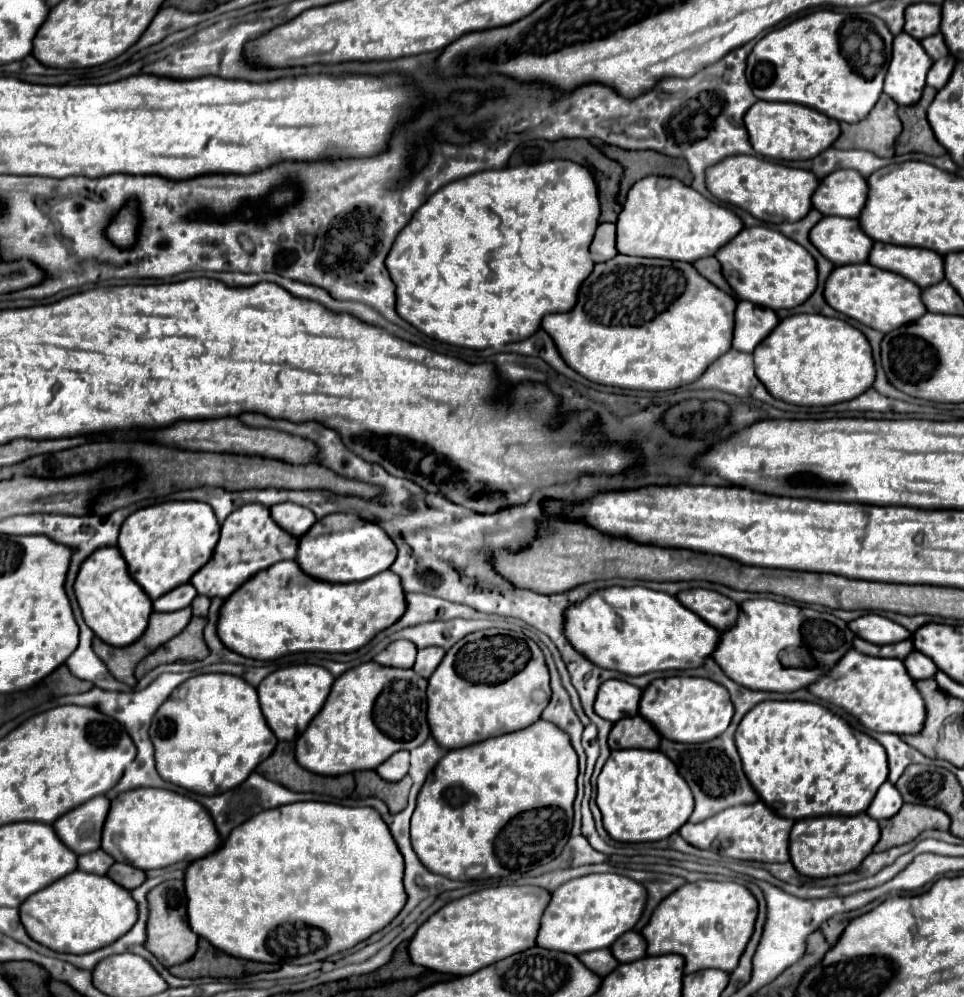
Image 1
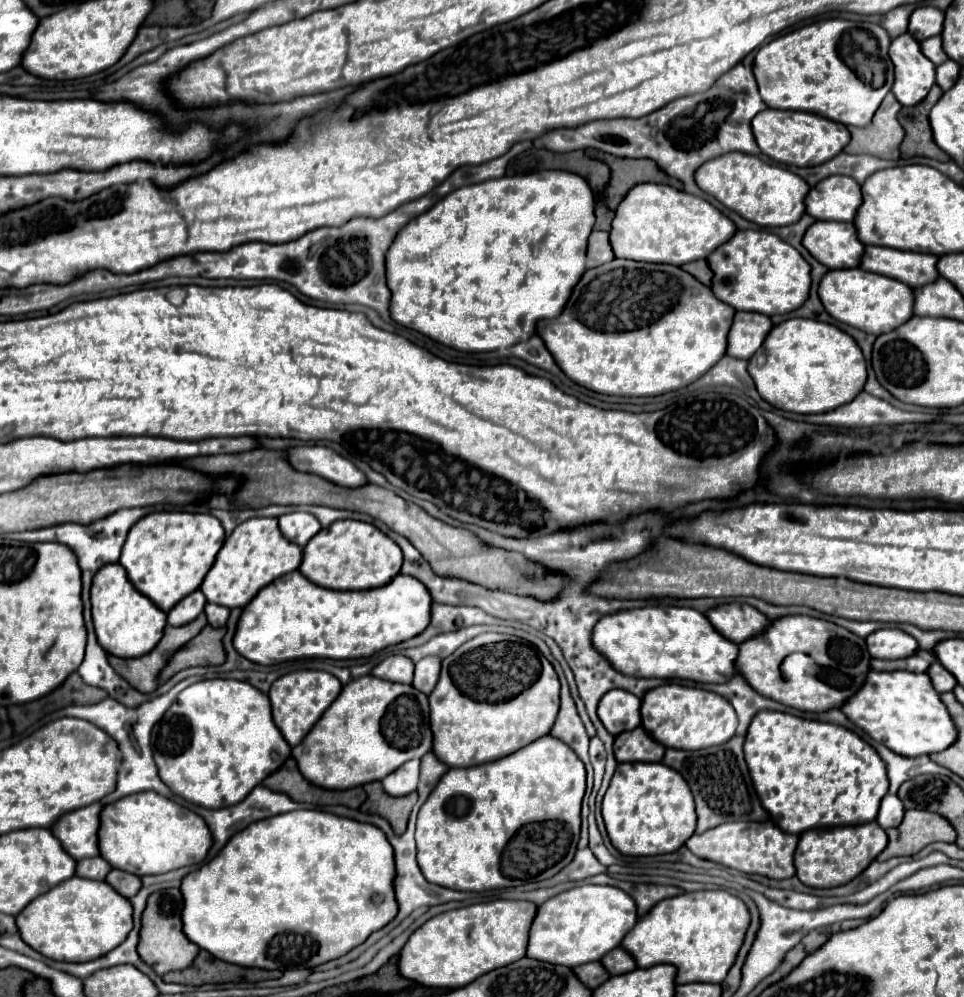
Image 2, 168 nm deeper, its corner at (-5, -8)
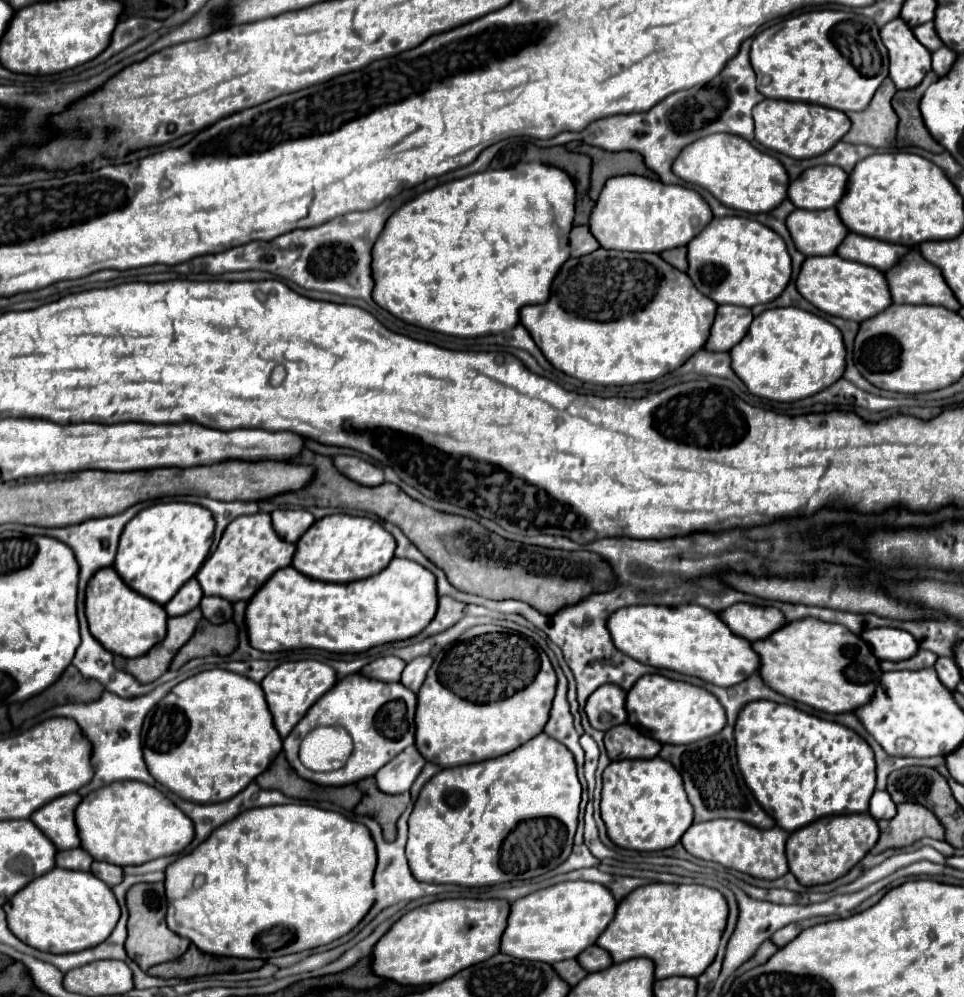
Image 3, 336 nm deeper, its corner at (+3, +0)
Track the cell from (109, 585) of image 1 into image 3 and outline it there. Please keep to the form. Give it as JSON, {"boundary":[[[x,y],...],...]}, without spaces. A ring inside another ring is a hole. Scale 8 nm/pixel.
{"boundary":[[[102,568],[102,572],[94,574],[94,580],[90,580],[86,590],[86,618],[92,636],[108,652],[124,658],[138,658],[166,636],[168,614],[162,604],[130,590],[114,568]]]}

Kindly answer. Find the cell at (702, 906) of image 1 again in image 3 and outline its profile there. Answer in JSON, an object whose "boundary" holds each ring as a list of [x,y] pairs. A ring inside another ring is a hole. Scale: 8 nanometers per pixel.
{"boundary":[[[652,882],[632,890],[618,902],[612,922],[596,944],[610,952],[612,962],[650,958],[654,962],[656,980],[670,976],[698,978],[718,952],[726,918],[728,906],[718,890],[700,884]]]}

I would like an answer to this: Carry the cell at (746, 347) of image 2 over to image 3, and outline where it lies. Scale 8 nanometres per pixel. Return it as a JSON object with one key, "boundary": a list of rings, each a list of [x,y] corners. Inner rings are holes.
{"boundary":[[[718,306],[714,324],[710,328],[710,336],[704,344],[706,350],[716,350],[716,352],[728,352],[734,344],[742,340],[746,334],[750,322],[752,322],[752,312],[750,308],[742,306]]]}

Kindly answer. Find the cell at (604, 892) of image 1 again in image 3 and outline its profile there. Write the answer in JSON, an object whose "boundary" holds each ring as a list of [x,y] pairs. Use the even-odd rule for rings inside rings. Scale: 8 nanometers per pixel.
{"boundary":[[[562,882],[542,888],[510,904],[508,926],[500,938],[500,952],[532,962],[554,964],[576,958],[584,948],[592,946],[610,924],[618,902],[608,888],[596,882]]]}

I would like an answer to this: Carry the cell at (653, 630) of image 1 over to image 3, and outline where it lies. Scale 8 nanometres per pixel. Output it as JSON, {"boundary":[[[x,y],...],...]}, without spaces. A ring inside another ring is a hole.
{"boundary":[[[696,604],[628,606],[610,616],[608,628],[620,652],[654,668],[696,676],[724,688],[740,684],[758,672],[758,654],[754,652],[752,642],[734,634],[716,612]]]}

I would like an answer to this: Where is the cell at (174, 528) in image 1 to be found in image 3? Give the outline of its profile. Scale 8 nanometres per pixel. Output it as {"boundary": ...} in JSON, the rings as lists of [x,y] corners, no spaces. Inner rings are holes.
{"boundary":[[[166,502],[150,506],[138,512],[138,516],[134,516],[126,524],[118,546],[114,570],[138,594],[158,604],[166,604],[178,592],[178,588],[184,586],[198,572],[210,552],[212,536],[214,518],[210,510],[202,506],[188,502]]]}

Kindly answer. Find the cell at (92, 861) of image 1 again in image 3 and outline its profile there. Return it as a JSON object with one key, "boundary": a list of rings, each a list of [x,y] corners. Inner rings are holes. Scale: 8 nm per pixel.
{"boundary":[[[72,848],[72,850],[62,850],[56,854],[56,866],[68,868],[68,870],[90,870],[92,856],[82,850],[82,848]]]}

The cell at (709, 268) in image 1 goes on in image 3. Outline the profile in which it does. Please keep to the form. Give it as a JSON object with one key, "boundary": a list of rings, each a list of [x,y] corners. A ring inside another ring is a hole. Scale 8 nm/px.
{"boundary":[[[674,248],[674,250],[668,250],[664,254],[660,254],[662,260],[666,260],[668,264],[672,264],[674,268],[686,272],[686,248]]]}

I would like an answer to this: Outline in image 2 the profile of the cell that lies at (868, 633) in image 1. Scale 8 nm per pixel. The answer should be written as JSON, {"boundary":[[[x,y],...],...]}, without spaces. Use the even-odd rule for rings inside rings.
{"boundary":[[[882,628],[882,630],[872,632],[866,638],[866,646],[872,658],[896,660],[902,656],[912,656],[918,648],[918,642],[910,634],[898,628]]]}

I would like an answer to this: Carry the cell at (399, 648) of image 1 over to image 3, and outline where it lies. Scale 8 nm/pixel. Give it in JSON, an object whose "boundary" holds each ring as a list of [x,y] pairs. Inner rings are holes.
{"boundary":[[[384,656],[384,658],[378,658],[370,664],[366,664],[360,670],[360,674],[368,676],[372,680],[380,680],[380,682],[398,682],[404,666],[406,666],[404,660],[400,660],[396,656]]]}

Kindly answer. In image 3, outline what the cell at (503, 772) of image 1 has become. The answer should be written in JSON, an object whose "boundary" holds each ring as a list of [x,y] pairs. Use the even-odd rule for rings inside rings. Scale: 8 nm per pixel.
{"boundary":[[[544,732],[504,756],[442,770],[422,788],[408,820],[406,858],[410,870],[422,882],[470,888],[542,876],[562,864],[572,852],[580,794],[574,758],[558,740],[550,740]]]}

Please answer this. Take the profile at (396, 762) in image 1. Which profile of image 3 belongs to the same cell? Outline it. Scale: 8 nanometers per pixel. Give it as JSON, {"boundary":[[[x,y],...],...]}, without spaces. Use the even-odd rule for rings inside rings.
{"boundary":[[[416,746],[404,748],[396,758],[392,758],[386,766],[382,766],[376,774],[378,788],[384,794],[402,794],[408,792],[426,760],[420,756]]]}

